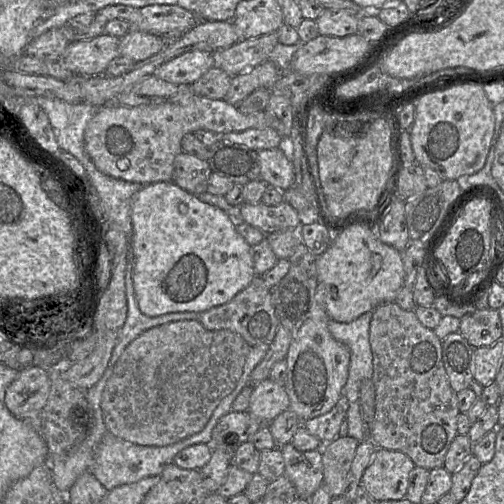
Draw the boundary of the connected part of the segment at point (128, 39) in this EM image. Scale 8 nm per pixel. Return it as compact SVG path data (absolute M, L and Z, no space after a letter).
M130 29L119 41L119 54L141 62L165 47L164 39L155 34Z

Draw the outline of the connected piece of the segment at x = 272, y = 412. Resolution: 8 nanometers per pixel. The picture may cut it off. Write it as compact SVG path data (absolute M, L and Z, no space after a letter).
M270 378L254 384L248 412L263 424L269 424L279 414L289 409L289 398L284 385Z

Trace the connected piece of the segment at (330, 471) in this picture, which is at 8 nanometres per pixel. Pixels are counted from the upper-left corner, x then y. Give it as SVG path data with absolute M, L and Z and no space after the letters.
M348 435L337 436L333 441L323 444L323 486L332 497L342 496L347 474L359 444L355 438Z

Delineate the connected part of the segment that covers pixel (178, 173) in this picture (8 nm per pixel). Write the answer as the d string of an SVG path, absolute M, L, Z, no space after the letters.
M181 152L174 159L172 182L191 194L199 195L206 192L211 173L206 160Z

